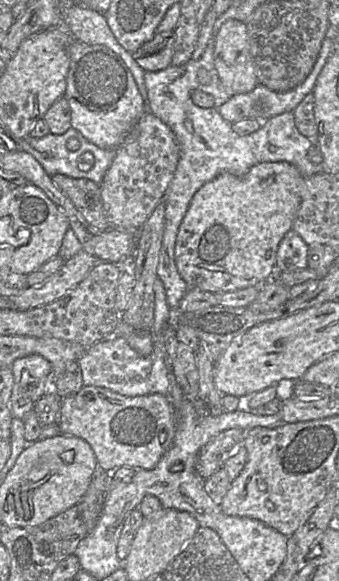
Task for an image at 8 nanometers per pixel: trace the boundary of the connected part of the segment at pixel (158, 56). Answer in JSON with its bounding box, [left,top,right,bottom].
[132,31,174,71]

